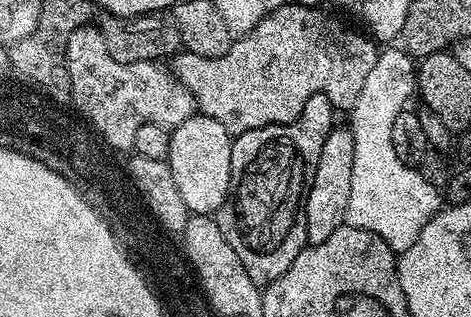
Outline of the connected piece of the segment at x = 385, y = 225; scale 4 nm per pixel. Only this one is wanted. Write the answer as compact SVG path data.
M402 49L380 50L375 56L373 70L361 89L354 107L349 112L349 126L353 133L353 189L349 189L349 209L346 226L360 227L377 233L391 246L392 251L402 253L417 241L421 229L441 209L440 188L429 185L425 177L412 164L403 163L393 149L393 121L408 106L407 98L417 91L417 67L410 55Z

